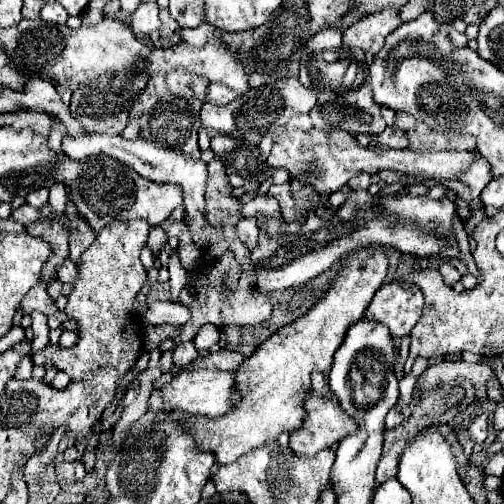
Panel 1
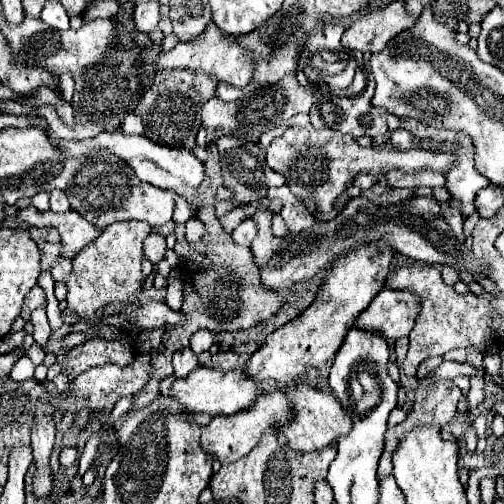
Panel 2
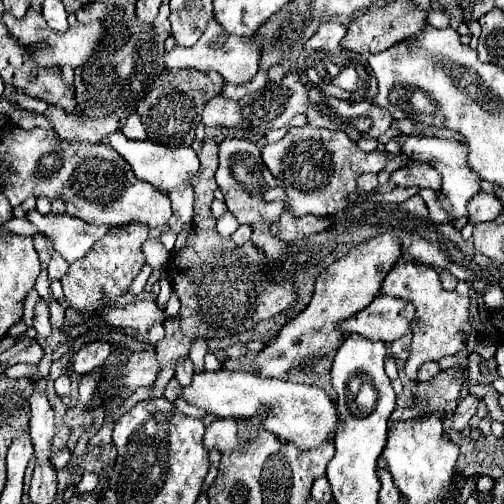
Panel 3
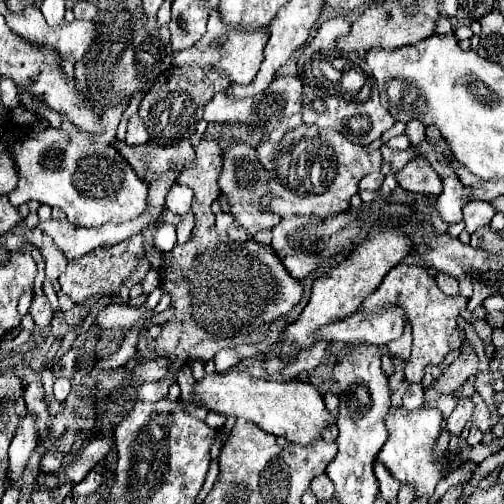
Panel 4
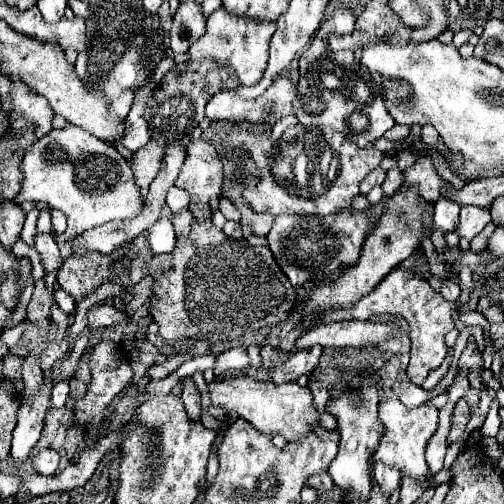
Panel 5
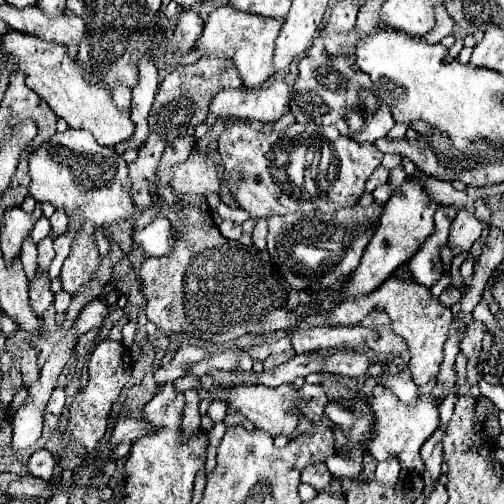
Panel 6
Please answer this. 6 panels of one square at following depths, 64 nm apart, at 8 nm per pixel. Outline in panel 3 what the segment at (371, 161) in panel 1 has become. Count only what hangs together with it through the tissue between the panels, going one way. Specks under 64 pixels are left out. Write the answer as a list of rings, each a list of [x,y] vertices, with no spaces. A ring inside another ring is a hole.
[[[302,126],[302,128],[290,128],[288,134],[276,142],[276,144],[266,144],[262,148],[262,160],[276,178],[276,186],[284,188],[288,200],[284,202],[284,208],[290,210],[294,216],[336,216],[348,208],[348,194],[356,192],[356,178],[366,172],[380,172],[386,166],[388,156],[374,150],[374,152],[364,152],[358,148],[356,142],[352,142],[342,130],[324,130],[316,126]]]

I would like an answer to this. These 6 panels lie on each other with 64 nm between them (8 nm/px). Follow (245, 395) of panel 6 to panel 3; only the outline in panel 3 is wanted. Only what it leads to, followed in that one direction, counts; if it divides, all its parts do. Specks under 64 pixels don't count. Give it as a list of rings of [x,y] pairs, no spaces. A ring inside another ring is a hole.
[[[216,370],[194,374],[192,384],[188,388],[180,388],[180,396],[210,412],[218,418],[252,418],[264,406],[262,426],[264,430],[274,432],[278,438],[292,442],[302,450],[318,448],[324,440],[338,430],[338,412],[328,394],[316,386],[282,382],[274,378],[260,378],[250,372],[232,372],[232,370]]]

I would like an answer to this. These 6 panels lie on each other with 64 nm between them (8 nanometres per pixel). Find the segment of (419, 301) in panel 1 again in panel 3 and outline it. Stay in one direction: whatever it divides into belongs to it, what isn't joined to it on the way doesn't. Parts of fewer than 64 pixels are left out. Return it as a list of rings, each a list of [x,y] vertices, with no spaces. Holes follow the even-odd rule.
[[[378,296],[370,306],[338,324],[342,336],[360,334],[368,340],[390,344],[410,330],[414,306],[400,298]]]

